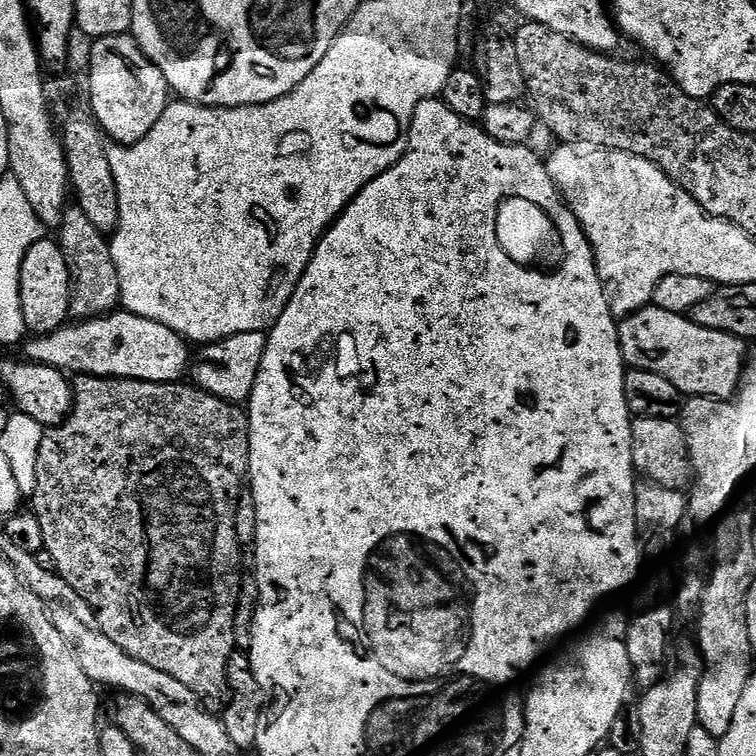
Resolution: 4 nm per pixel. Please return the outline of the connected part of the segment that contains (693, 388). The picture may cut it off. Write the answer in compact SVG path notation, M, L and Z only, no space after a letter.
M645 306L629 312L619 321L616 333L620 339L625 365L662 374L662 378L669 380L675 386L677 393L685 397L713 396L715 400L727 401L733 399L742 371L742 359L746 354L745 349L742 350L740 346L741 337L731 336L729 332L719 332L706 326L698 326L689 320L687 315L662 310L655 306Z

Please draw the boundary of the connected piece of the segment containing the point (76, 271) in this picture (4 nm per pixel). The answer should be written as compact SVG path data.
M68 206L64 209L64 218L60 221L58 225L58 231L60 231L60 236L58 235L58 243L62 254L66 258L66 270L70 274L70 286L68 287L68 314L69 317L75 318L77 321L87 320L93 316L105 315L120 304L120 288L116 284L116 271L114 270L114 262L112 261L112 246L111 243L106 239L105 233L98 230L98 226L94 226L94 222L90 222L90 218L86 218L86 214L82 214L82 210L75 206Z

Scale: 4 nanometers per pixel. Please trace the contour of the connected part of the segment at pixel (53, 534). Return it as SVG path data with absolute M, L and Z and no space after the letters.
M81 376L75 377L72 384L72 411L60 424L49 427L45 431L40 449L38 450L38 482L34 486L34 494L30 497L31 511L35 512L38 518L38 526L42 526L42 538L44 539L44 552L52 559L51 567L59 576L64 578L82 596L82 598L94 610L98 618L98 626L110 642L115 642L130 654L130 658L138 658L138 662L146 662L146 666L154 666L154 670L162 670L170 674L170 678L178 678L182 686L190 686L196 691L201 700L211 701L211 696L221 695L226 684L226 673L228 671L228 659L234 655L232 639L236 636L236 620L238 613L229 603L228 588L230 587L230 577L232 567L235 565L236 547L232 538L232 506L239 499L242 489L246 484L248 475L248 413L239 403L231 400L223 400L209 392L193 386L188 382L177 382L175 384L159 384L158 382L142 382L141 380L115 380L102 376Z

